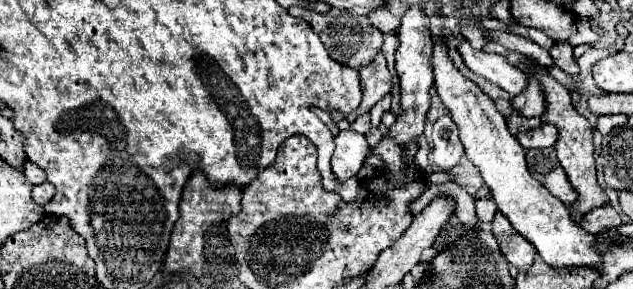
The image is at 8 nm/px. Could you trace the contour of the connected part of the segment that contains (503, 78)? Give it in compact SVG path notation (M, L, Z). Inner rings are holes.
M462 41L458 45L458 51L460 51L460 55L462 55L462 59L470 71L496 83L498 87L508 91L512 97L522 93L522 89L526 87L528 77L518 67L510 65L506 57L496 55L496 53L476 51L470 47L468 41Z

